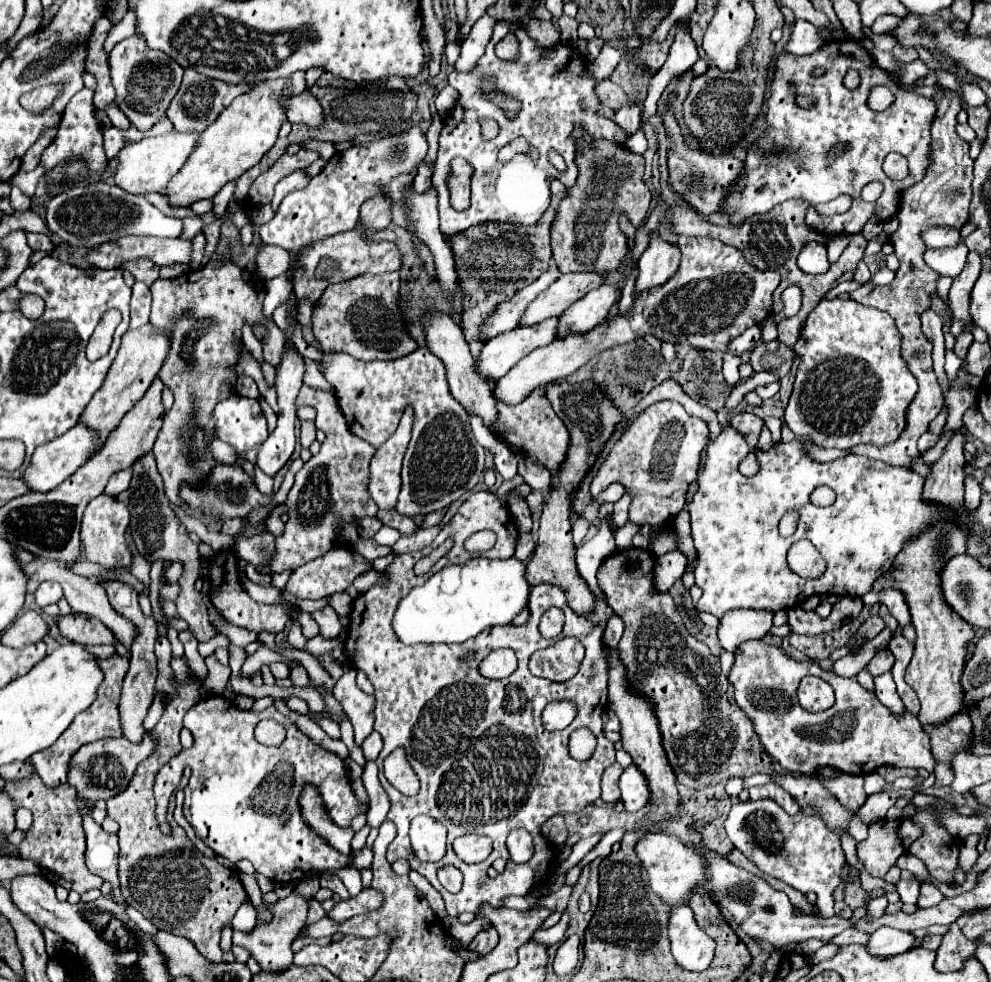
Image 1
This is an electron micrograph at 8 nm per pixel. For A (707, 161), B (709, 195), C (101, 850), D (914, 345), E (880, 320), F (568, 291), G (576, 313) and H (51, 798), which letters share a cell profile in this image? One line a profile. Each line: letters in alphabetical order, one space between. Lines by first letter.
A B
C
D
E
F
G
H

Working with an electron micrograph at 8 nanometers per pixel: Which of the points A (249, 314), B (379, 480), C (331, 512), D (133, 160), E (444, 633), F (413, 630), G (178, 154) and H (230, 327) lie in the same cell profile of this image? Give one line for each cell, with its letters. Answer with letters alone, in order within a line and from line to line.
A H
B
C
D G
E F

